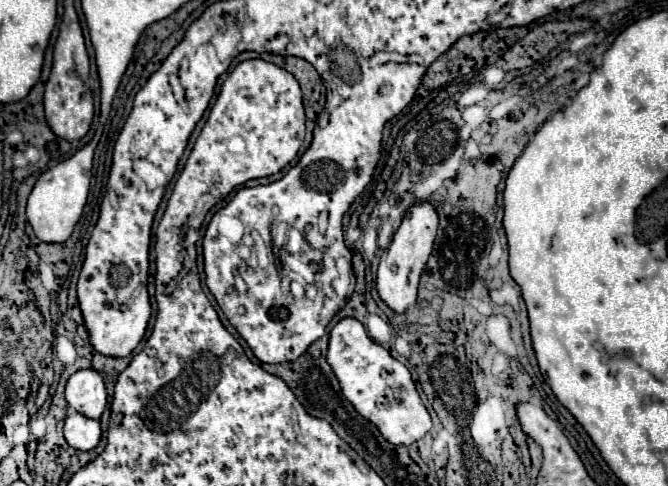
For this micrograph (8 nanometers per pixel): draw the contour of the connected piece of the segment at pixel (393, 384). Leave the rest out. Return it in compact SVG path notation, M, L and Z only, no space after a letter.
M342 318L332 328L326 360L340 382L341 392L350 400L354 410L362 418L370 420L390 444L410 446L424 438L424 434L432 428L430 414L422 400L418 400L418 392L408 368L394 360L386 348L370 340L358 320Z

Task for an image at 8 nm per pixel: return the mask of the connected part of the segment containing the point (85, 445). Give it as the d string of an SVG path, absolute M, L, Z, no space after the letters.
M78 412L68 414L64 424L64 438L74 450L80 450L80 452L94 450L102 438L100 424L96 420L84 418Z

